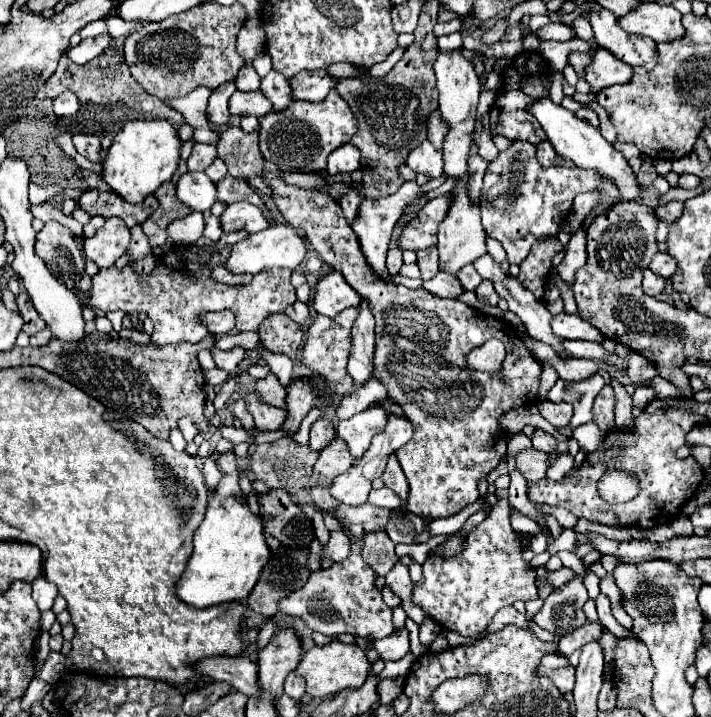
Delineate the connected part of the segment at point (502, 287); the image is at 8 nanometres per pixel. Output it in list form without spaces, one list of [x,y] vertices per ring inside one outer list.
[[[490,254],[480,256],[480,260],[474,262],[474,268],[478,270],[478,274],[480,274],[482,278],[486,278],[486,280],[490,280],[490,282],[494,284],[494,290],[498,292],[498,296],[508,302],[508,308],[510,308],[514,314],[518,314],[520,320],[524,320],[524,324],[526,324],[526,328],[528,328],[528,334],[530,334],[532,338],[542,340],[542,342],[546,342],[548,346],[552,346],[554,352],[556,352],[562,360],[570,360],[570,356],[568,356],[566,352],[560,352],[560,338],[554,336],[554,332],[552,332],[552,328],[550,328],[552,314],[548,312],[548,308],[546,308],[544,304],[540,304],[540,302],[532,296],[532,292],[528,292],[528,290],[522,288],[520,280],[518,280],[516,276],[510,276],[508,272],[504,272],[504,270],[500,268],[500,264],[498,264]]]

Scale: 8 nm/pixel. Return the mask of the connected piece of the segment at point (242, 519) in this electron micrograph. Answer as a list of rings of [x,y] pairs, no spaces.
[[[228,450],[220,454],[218,466],[226,474],[208,500],[206,518],[194,536],[194,552],[186,562],[188,566],[184,574],[176,582],[176,596],[194,608],[208,608],[248,598],[256,580],[260,578],[260,568],[264,568],[270,556],[270,550],[262,534],[264,526],[260,524],[260,518],[256,518],[250,512],[248,504],[242,498],[234,452]]]

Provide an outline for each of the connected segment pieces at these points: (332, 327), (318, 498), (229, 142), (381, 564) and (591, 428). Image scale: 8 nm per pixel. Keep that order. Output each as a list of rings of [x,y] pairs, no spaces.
[[[346,308],[342,310],[336,318],[328,318],[328,316],[316,316],[312,320],[312,324],[308,326],[308,334],[306,334],[306,342],[304,342],[304,350],[302,350],[302,360],[300,364],[310,368],[316,376],[322,376],[326,386],[336,392],[336,394],[350,394],[354,390],[352,378],[346,372],[346,362],[348,362],[348,352],[350,352],[350,328],[358,316],[360,308]]]
[[[334,438],[324,450],[320,450],[320,458],[314,464],[314,478],[310,478],[310,492],[312,500],[318,508],[336,508],[338,504],[330,498],[326,500],[326,480],[336,478],[338,474],[346,472],[352,466],[354,458],[348,452],[344,440]]]
[[[226,128],[218,140],[218,158],[224,160],[234,178],[260,174],[264,158],[258,148],[258,132],[246,134],[240,128]]]
[[[384,530],[368,532],[364,536],[362,556],[364,556],[364,562],[372,566],[378,576],[386,576],[398,560],[394,554],[394,542],[388,538]]]
[[[586,422],[586,424],[578,426],[578,428],[574,428],[572,436],[580,442],[580,448],[584,448],[586,454],[594,452],[600,446],[600,440],[604,438],[602,430],[594,422]]]

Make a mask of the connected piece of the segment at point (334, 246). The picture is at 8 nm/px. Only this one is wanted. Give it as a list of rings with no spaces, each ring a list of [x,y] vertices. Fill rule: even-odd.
[[[264,168],[260,176],[270,186],[272,200],[284,214],[286,222],[306,234],[314,250],[320,254],[324,262],[332,266],[332,270],[344,274],[346,282],[368,302],[370,312],[376,318],[374,376],[384,384],[388,398],[404,410],[404,414],[414,426],[412,440],[404,444],[400,450],[396,450],[396,456],[410,486],[410,494],[404,508],[416,516],[424,516],[426,520],[448,518],[458,514],[464,506],[480,498],[478,480],[492,472],[506,454],[506,436],[498,426],[498,418],[512,408],[524,406],[528,398],[538,398],[538,384],[542,372],[540,362],[524,346],[520,334],[510,324],[494,316],[488,316],[476,308],[470,308],[458,300],[444,300],[432,296],[430,292],[424,292],[422,288],[410,290],[402,284],[392,284],[390,280],[382,280],[380,276],[376,276],[374,270],[368,266],[358,236],[352,232],[348,220],[344,218],[340,204],[332,200],[332,196],[328,196],[326,190],[302,190],[298,186],[290,186],[274,168]],[[490,338],[498,338],[506,346],[506,358],[498,374],[474,370],[466,362],[470,350],[482,346]]]

